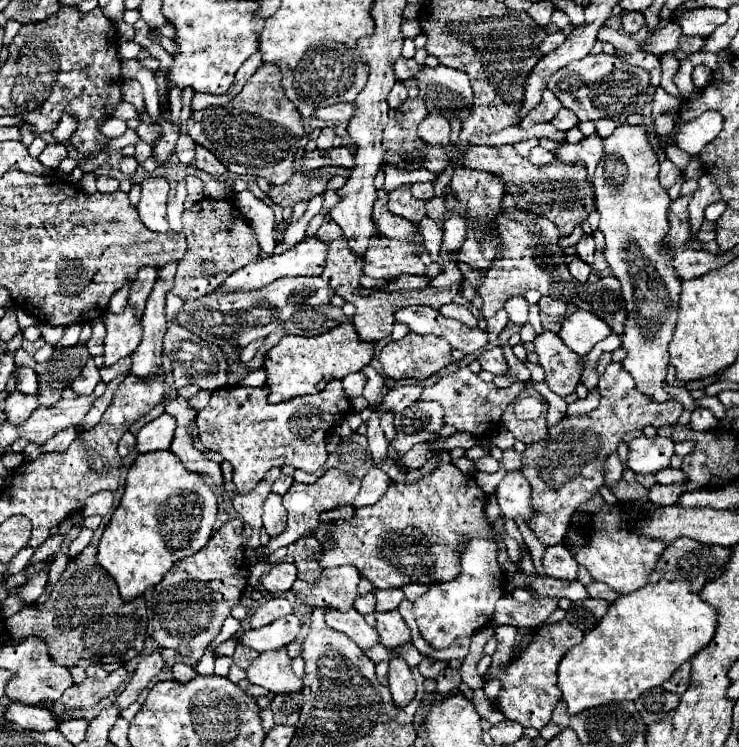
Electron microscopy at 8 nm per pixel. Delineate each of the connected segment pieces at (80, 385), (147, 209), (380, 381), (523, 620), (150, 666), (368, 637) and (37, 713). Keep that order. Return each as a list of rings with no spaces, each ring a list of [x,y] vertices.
[[[90,357],[88,363],[84,365],[84,369],[82,369],[80,379],[76,379],[76,381],[72,383],[72,389],[74,389],[78,395],[92,395],[92,393],[94,393],[94,387],[96,387],[98,383],[100,383],[100,373],[98,373],[98,369],[96,369],[96,365],[94,365],[94,359]]]
[[[146,177],[142,183],[138,215],[140,221],[150,231],[162,231],[162,233],[168,231],[166,201],[168,201],[168,181],[164,177]]]
[[[364,367],[362,369],[362,373],[368,377],[368,383],[366,383],[366,387],[364,387],[364,397],[366,397],[366,401],[370,401],[372,405],[378,401],[382,401],[386,395],[388,395],[388,383],[384,381],[384,377],[374,369],[374,367]]]
[[[504,595],[496,603],[496,613],[494,613],[494,623],[496,625],[512,625],[518,629],[536,629],[542,625],[548,615],[556,609],[556,601],[552,599],[532,599],[530,603],[518,603],[512,595]]]
[[[158,647],[152,655],[148,655],[148,657],[144,657],[140,663],[138,663],[138,667],[136,667],[136,671],[134,671],[134,675],[132,675],[132,679],[128,681],[128,685],[126,685],[126,689],[116,697],[116,705],[120,705],[122,709],[124,707],[128,707],[130,703],[134,703],[136,699],[138,699],[138,695],[148,687],[148,683],[158,675],[158,671],[164,667],[164,661],[162,661],[162,647]]]
[[[350,609],[344,613],[328,611],[324,615],[324,621],[330,629],[348,635],[362,649],[378,645],[378,633],[364,621],[364,617],[356,609]]]
[[[10,703],[6,707],[4,719],[30,731],[50,731],[56,727],[56,719],[52,719],[50,709],[46,707],[20,707],[18,703]]]

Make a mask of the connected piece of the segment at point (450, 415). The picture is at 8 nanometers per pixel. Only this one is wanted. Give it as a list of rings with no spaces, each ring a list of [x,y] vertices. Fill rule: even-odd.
[[[468,367],[458,369],[454,375],[442,377],[436,385],[426,387],[420,399],[424,401],[438,401],[446,411],[446,425],[454,425],[458,431],[468,431],[474,437],[488,437],[498,427],[500,417],[504,409],[516,399],[522,391],[522,383],[514,383],[508,389],[498,389],[494,383],[484,383],[476,373],[472,373]]]

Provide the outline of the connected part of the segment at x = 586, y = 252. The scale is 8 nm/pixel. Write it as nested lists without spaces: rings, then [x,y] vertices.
[[[584,235],[580,241],[578,241],[578,245],[576,245],[576,255],[584,261],[584,263],[588,263],[588,265],[592,265],[594,263],[594,239],[592,239],[592,235]]]

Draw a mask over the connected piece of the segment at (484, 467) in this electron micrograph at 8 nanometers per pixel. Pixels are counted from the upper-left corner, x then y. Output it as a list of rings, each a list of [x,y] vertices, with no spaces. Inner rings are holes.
[[[492,455],[482,457],[482,459],[476,461],[476,469],[478,469],[478,471],[484,471],[484,473],[496,473],[498,467],[500,467],[500,463],[498,463]]]

